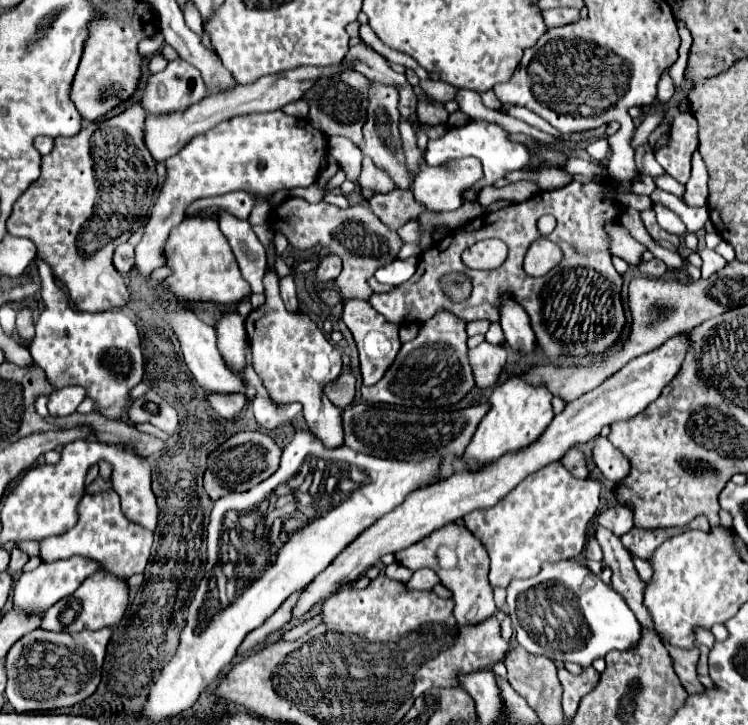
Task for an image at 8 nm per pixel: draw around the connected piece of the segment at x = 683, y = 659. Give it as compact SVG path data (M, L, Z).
M664 643L664 647L668 649L670 657L672 657L672 665L674 665L674 671L680 679L680 683L684 685L684 689L688 693L700 693L704 691L704 687L700 685L698 681L698 675L696 675L696 663L698 663L698 649L676 649L674 645L668 645Z

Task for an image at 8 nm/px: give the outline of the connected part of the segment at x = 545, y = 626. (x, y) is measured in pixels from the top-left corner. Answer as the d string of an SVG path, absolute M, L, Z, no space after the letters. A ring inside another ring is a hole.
M572 559L554 565L546 563L538 575L510 581L506 603L516 641L526 651L544 655L556 663L572 661L588 667L608 651L628 651L640 641L642 627L624 599L586 565Z

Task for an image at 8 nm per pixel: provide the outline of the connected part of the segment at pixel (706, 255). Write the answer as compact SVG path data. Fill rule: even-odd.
M702 249L702 251L698 251L698 255L700 255L702 261L704 261L704 265L702 265L702 277L704 277L704 279L710 277L712 273L716 273L716 271L720 271L720 269L726 267L726 261L724 261L716 251Z

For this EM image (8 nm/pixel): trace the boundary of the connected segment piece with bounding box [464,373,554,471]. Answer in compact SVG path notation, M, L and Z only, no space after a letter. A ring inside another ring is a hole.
M522 373L510 375L504 383L496 385L492 395L488 397L490 409L480 421L464 457L466 457L466 469L482 469L486 463L496 461L508 451L522 449L536 441L536 437L542 435L542 431L548 427L548 423L554 417L552 411L552 393L546 389L546 385L532 385L522 379Z

